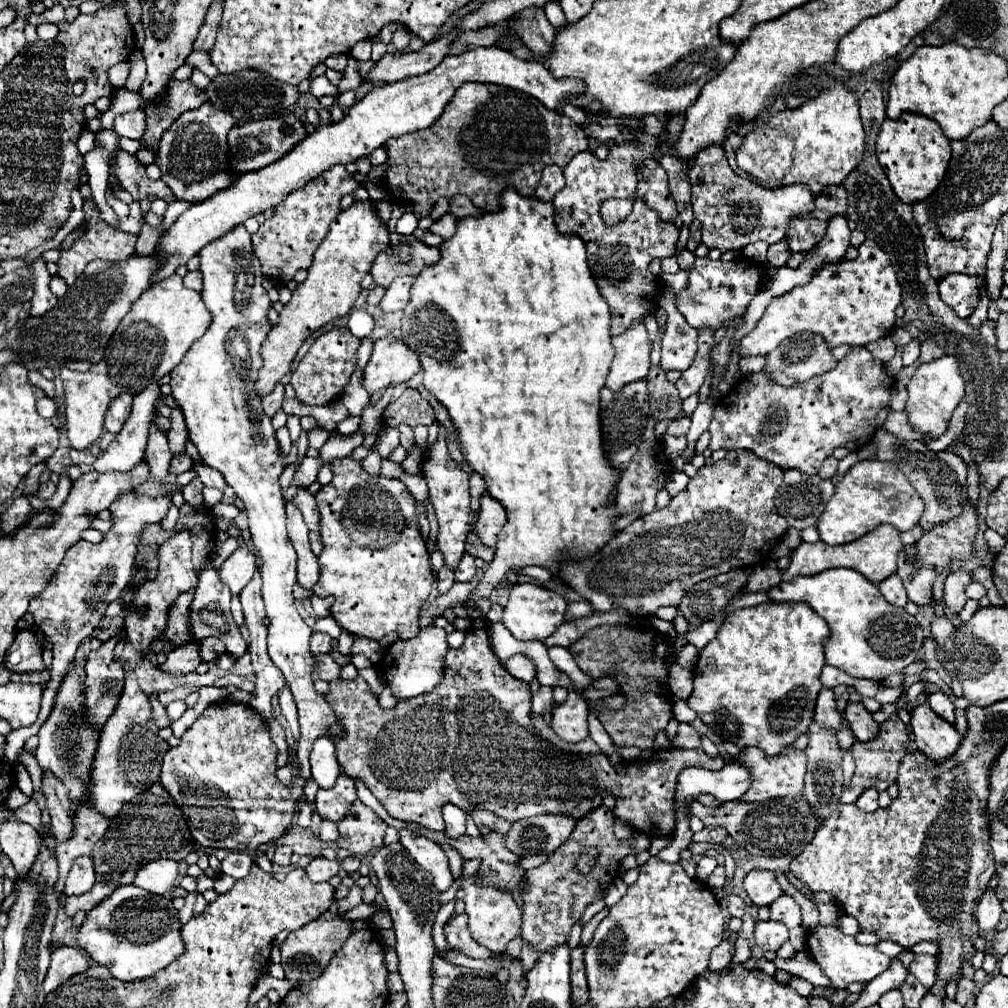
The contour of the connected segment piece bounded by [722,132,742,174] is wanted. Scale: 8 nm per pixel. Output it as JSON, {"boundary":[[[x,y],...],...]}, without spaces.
{"boundary":[[[730,132],[730,134],[726,136],[726,140],[722,142],[722,148],[724,148],[726,158],[728,158],[730,166],[734,168],[734,172],[736,172],[736,174],[742,174],[742,168],[736,164],[736,150],[738,150],[738,142],[740,142],[740,136],[738,136],[736,132]]]}

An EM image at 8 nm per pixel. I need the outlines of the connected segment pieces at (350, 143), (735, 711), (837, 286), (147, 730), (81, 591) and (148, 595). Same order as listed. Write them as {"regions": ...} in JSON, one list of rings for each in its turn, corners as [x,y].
{"regions":[[[[474,48],[460,56],[446,56],[434,70],[426,74],[372,88],[362,100],[358,100],[348,110],[348,114],[340,122],[318,126],[276,164],[270,164],[258,172],[240,174],[230,188],[216,192],[204,202],[192,204],[184,214],[180,214],[178,220],[160,236],[162,252],[166,252],[170,260],[166,260],[166,268],[162,268],[158,276],[154,276],[154,282],[172,276],[176,268],[184,266],[192,256],[200,252],[200,248],[220,238],[228,230],[240,226],[246,218],[258,216],[264,210],[278,206],[290,192],[304,188],[310,180],[314,180],[314,176],[326,172],[326,168],[354,162],[358,158],[368,156],[372,150],[382,148],[390,138],[432,126],[440,118],[440,112],[446,108],[450,98],[454,96],[456,88],[464,82],[500,84],[506,88],[514,88],[538,98],[546,108],[552,110],[562,110],[566,104],[572,102],[574,96],[586,92],[586,84],[582,84],[582,80],[558,80],[550,74],[550,70],[544,64],[520,60],[502,48]]],[[[764,602],[752,608],[734,610],[718,628],[716,638],[698,656],[694,690],[686,700],[688,706],[716,736],[738,748],[756,746],[768,756],[780,754],[780,750],[790,746],[800,734],[806,734],[814,720],[814,704],[822,688],[822,642],[828,632],[828,624],[806,602]]],[[[864,240],[858,248],[856,260],[844,260],[840,264],[828,264],[802,288],[774,298],[758,326],[742,338],[738,356],[770,354],[782,340],[798,332],[820,334],[830,348],[850,344],[866,346],[882,336],[888,336],[896,324],[896,308],[902,302],[902,288],[898,276],[890,264],[890,258],[874,240]]],[[[128,672],[118,708],[100,732],[98,752],[92,764],[90,802],[92,808],[108,818],[114,818],[144,788],[150,788],[160,778],[162,758],[168,752],[168,742],[158,736],[158,726],[152,720],[152,706],[136,682],[136,674]]],[[[124,492],[108,510],[112,514],[112,528],[110,532],[98,542],[98,544],[88,544],[88,560],[86,566],[82,566],[82,570],[78,572],[78,544],[74,544],[74,548],[70,548],[62,560],[62,564],[58,566],[58,572],[54,572],[54,576],[50,578],[50,584],[46,586],[46,590],[42,590],[38,596],[34,596],[34,600],[30,600],[30,612],[34,616],[36,626],[44,632],[44,636],[52,642],[52,652],[54,652],[54,662],[52,662],[52,680],[46,684],[44,690],[44,698],[42,698],[42,710],[38,720],[28,726],[28,728],[20,728],[16,732],[10,732],[6,736],[6,748],[4,748],[4,758],[12,764],[18,762],[16,754],[22,750],[24,742],[34,736],[40,726],[44,724],[44,720],[48,718],[52,704],[54,704],[54,696],[56,696],[56,688],[64,676],[64,672],[68,672],[70,662],[74,662],[76,650],[82,644],[84,638],[88,638],[100,624],[100,620],[106,616],[106,606],[114,600],[120,598],[120,594],[126,590],[126,586],[130,584],[130,578],[134,574],[136,568],[136,554],[138,554],[138,544],[140,544],[140,536],[144,532],[144,528],[148,524],[160,522],[168,508],[170,508],[172,500],[170,496],[144,496],[144,494],[136,494],[136,492]]],[[[182,530],[178,534],[174,534],[170,540],[166,540],[160,550],[158,550],[158,560],[160,560],[160,570],[158,576],[154,580],[146,580],[142,586],[136,588],[134,592],[134,604],[132,608],[126,612],[126,640],[140,652],[140,654],[148,654],[150,644],[164,632],[166,628],[166,620],[168,620],[168,608],[172,604],[172,600],[176,600],[178,594],[194,588],[194,584],[198,584],[196,572],[192,568],[192,540],[190,540],[190,532]]]]}

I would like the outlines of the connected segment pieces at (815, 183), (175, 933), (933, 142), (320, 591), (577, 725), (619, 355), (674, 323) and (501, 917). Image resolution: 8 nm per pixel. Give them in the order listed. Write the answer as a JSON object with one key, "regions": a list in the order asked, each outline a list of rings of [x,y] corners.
{"regions":[[[[834,84],[806,104],[778,114],[786,134],[794,138],[794,162],[782,186],[802,182],[818,196],[826,186],[838,186],[858,166],[864,154],[864,130],[858,114],[858,98],[844,84]]],[[[134,884],[118,886],[106,900],[94,906],[86,914],[76,938],[80,948],[96,964],[106,966],[122,982],[150,978],[184,952],[180,922],[172,910],[172,900],[150,894]]],[[[906,112],[906,116],[902,114],[900,120],[884,120],[876,140],[876,156],[892,184],[894,194],[902,202],[914,204],[930,196],[930,192],[934,192],[934,188],[942,182],[950,162],[950,140],[938,122]]],[[[350,456],[332,460],[332,474],[332,482],[316,494],[324,550],[318,556],[320,580],[312,592],[320,598],[334,598],[330,614],[352,636],[380,640],[390,632],[400,632],[400,638],[414,638],[420,632],[420,608],[434,584],[428,548],[418,528],[416,500],[400,480],[372,476],[362,468],[360,460]]],[[[574,688],[568,690],[568,698],[556,704],[552,710],[552,730],[566,742],[580,742],[588,738],[588,704],[578,696]]],[[[634,320],[626,332],[612,338],[612,346],[616,348],[616,356],[606,378],[610,390],[618,392],[624,384],[648,376],[652,342],[644,322]]],[[[664,290],[660,296],[660,308],[666,310],[666,336],[662,340],[662,368],[664,370],[686,370],[698,350],[698,332],[686,324],[684,316],[676,310],[672,290]]],[[[440,844],[440,848],[446,852],[450,860],[450,872],[454,876],[454,882],[460,884],[460,888],[466,892],[464,902],[466,902],[466,914],[468,914],[468,930],[472,938],[486,946],[492,952],[506,952],[506,946],[510,940],[518,938],[522,932],[522,908],[514,900],[514,896],[508,890],[500,890],[494,886],[484,886],[478,882],[476,876],[464,876],[462,874],[462,854],[446,844]]]]}

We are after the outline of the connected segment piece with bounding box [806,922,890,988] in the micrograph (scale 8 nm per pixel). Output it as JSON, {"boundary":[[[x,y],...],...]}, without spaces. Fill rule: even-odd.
{"boundary":[[[832,922],[828,926],[818,924],[808,934],[806,948],[812,954],[812,958],[820,964],[820,968],[826,972],[826,976],[832,980],[834,988],[846,988],[852,982],[870,982],[890,966],[890,958],[886,954],[882,954],[876,946],[862,946],[856,942],[854,936],[842,934],[838,922]]]}

